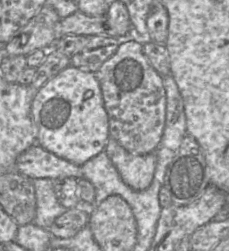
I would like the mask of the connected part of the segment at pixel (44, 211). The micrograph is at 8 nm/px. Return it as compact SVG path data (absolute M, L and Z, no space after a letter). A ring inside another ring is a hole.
M36 178L32 180L32 183L36 198L36 214L32 223L48 229L53 221L65 212L66 208L59 203L56 197L53 180Z

